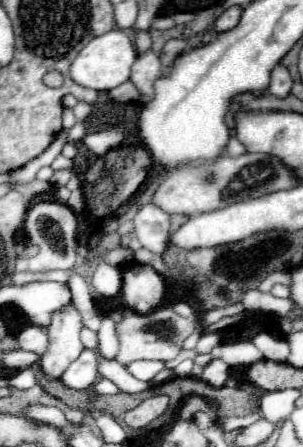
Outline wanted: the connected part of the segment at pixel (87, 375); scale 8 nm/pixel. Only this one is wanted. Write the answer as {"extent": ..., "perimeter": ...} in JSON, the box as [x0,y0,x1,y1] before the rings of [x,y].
{"extent":[62,350,98,390],"perimeter":[[[84,350],[62,374],[62,384],[74,390],[86,390],[94,384],[94,378],[98,374],[98,360],[94,350]]]}

